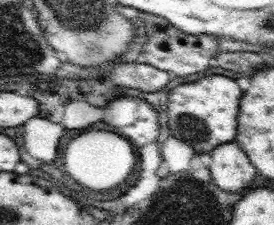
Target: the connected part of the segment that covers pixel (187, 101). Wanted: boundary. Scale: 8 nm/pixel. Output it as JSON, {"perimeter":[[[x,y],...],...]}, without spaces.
{"perimeter":[[[209,75],[195,83],[183,83],[169,93],[169,131],[181,139],[192,142],[197,152],[209,152],[233,141],[237,135],[237,113],[243,91],[225,75]]]}

